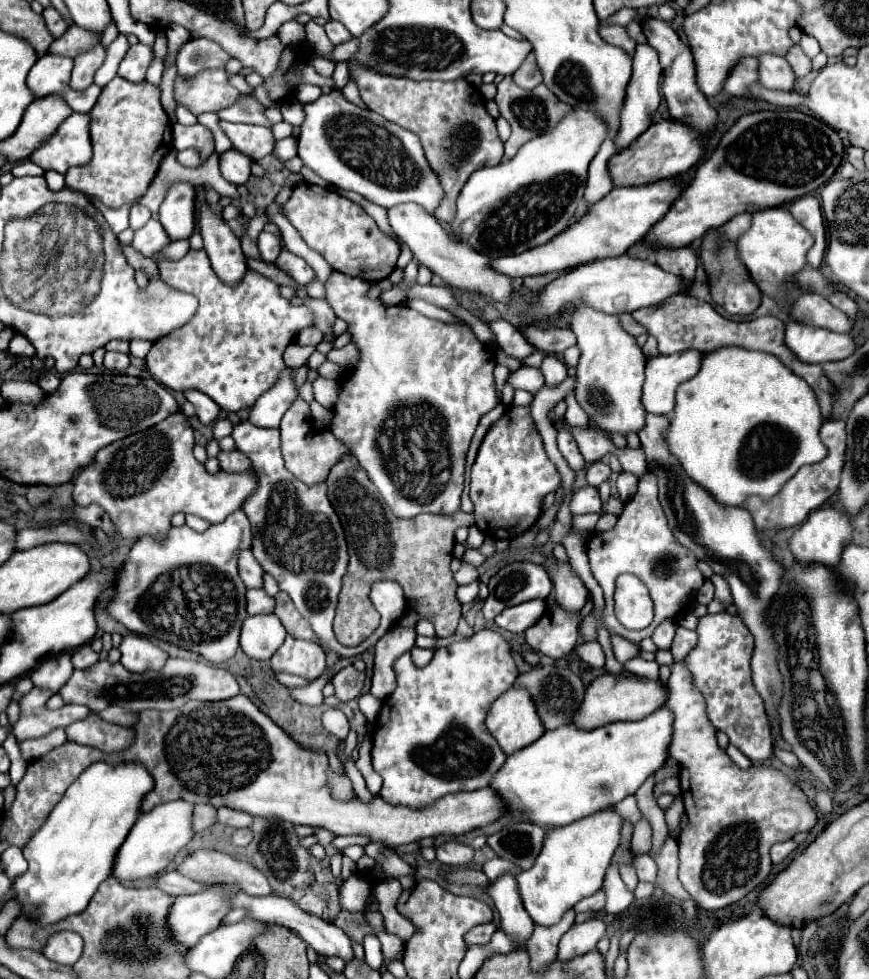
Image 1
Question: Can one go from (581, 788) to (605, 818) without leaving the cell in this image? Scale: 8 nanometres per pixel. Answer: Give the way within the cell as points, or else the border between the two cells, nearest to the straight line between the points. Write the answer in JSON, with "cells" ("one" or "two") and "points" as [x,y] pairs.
{"cells":"two","points":[[554,828],[565,827],[604,807],[614,806]]}

